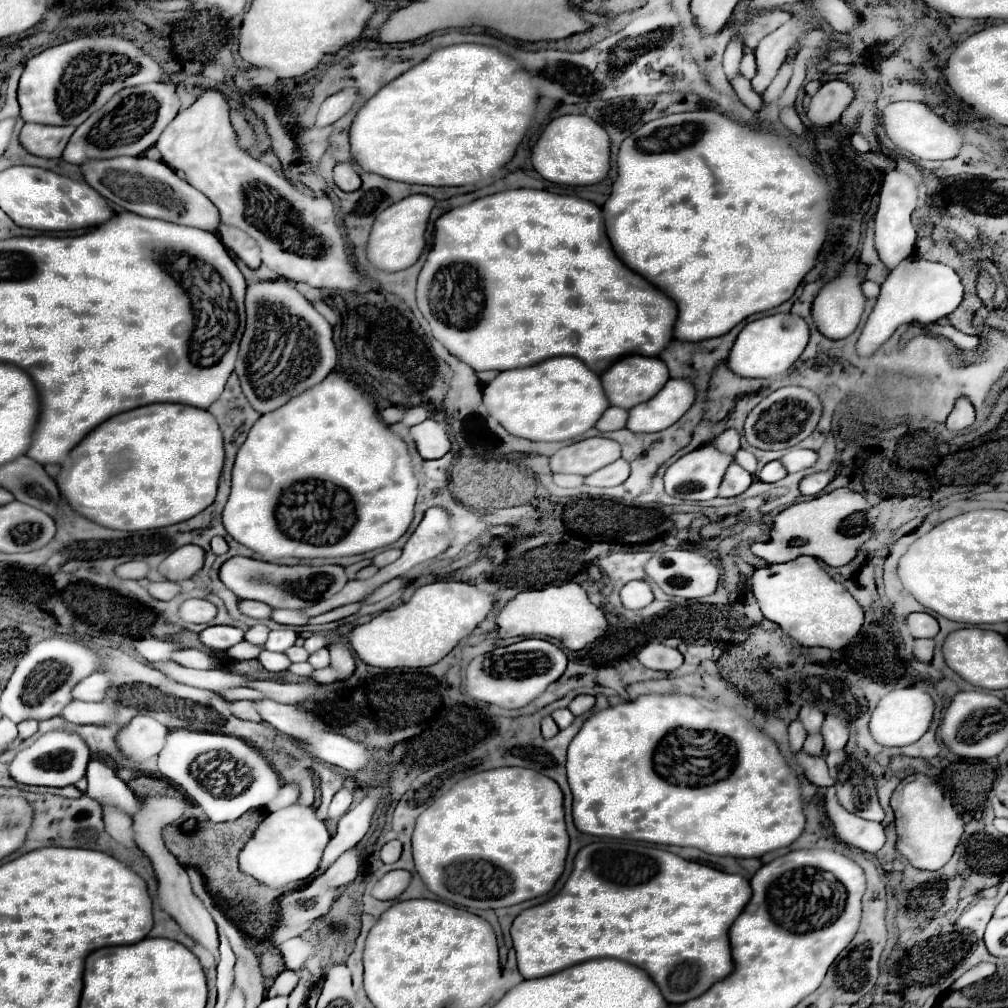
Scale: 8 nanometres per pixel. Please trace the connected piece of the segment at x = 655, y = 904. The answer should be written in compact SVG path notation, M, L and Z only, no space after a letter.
M607 840L607 842L593 842L585 848L579 850L579 854L575 856L575 866L573 872L567 880L569 888L565 892L561 892L559 896L551 898L545 904L533 906L523 910L513 926L511 926L511 936L513 936L513 946L517 952L517 966L519 972L523 974L523 978L541 978L541 976L549 976L555 974L563 968L569 968L573 964L581 964L585 960L593 960L593 958L619 958L625 960L633 966L643 968L645 972L649 972L649 976L653 978L653 982L657 982L661 994L665 996L667 1002L671 1004L681 1004L693 998L699 998L701 994L705 994L715 982L727 978L733 972L733 960L731 960L731 946L729 946L729 928L733 924L733 920L741 914L741 910L745 908L745 904L751 898L751 886L749 882L739 876L739 874L727 874L721 870L715 870L711 866L699 864L699 862L691 862L691 860L683 860L677 854L671 854L667 850L659 850L659 848L651 848L651 846L643 846L643 844L635 844L635 842L621 842L621 840Z

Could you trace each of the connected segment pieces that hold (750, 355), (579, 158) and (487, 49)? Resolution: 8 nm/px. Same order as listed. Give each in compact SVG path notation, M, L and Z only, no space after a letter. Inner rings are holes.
M773 314L759 320L749 322L737 336L731 354L729 354L729 368L747 378L767 378L775 374L787 372L795 360L801 356L809 342L809 326L797 314Z
M561 116L547 124L531 154L533 168L549 182L563 186L589 186L609 172L609 134L589 116Z
M485 44L445 46L383 86L359 110L351 126L351 154L363 170L391 180L431 186L471 184L475 182L475 170L489 176L515 156L535 118L537 102L539 92L533 74L513 56Z

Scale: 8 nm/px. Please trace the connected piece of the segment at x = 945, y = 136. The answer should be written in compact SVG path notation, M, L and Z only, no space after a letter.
M895 102L883 110L883 124L887 136L903 150L923 160L949 160L955 158L963 146L961 132L949 124L945 118L937 116L923 102Z

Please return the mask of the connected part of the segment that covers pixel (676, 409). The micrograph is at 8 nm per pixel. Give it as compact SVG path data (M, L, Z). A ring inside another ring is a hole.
M671 378L655 398L629 410L631 432L661 432L673 426L695 402L695 386L685 378Z

